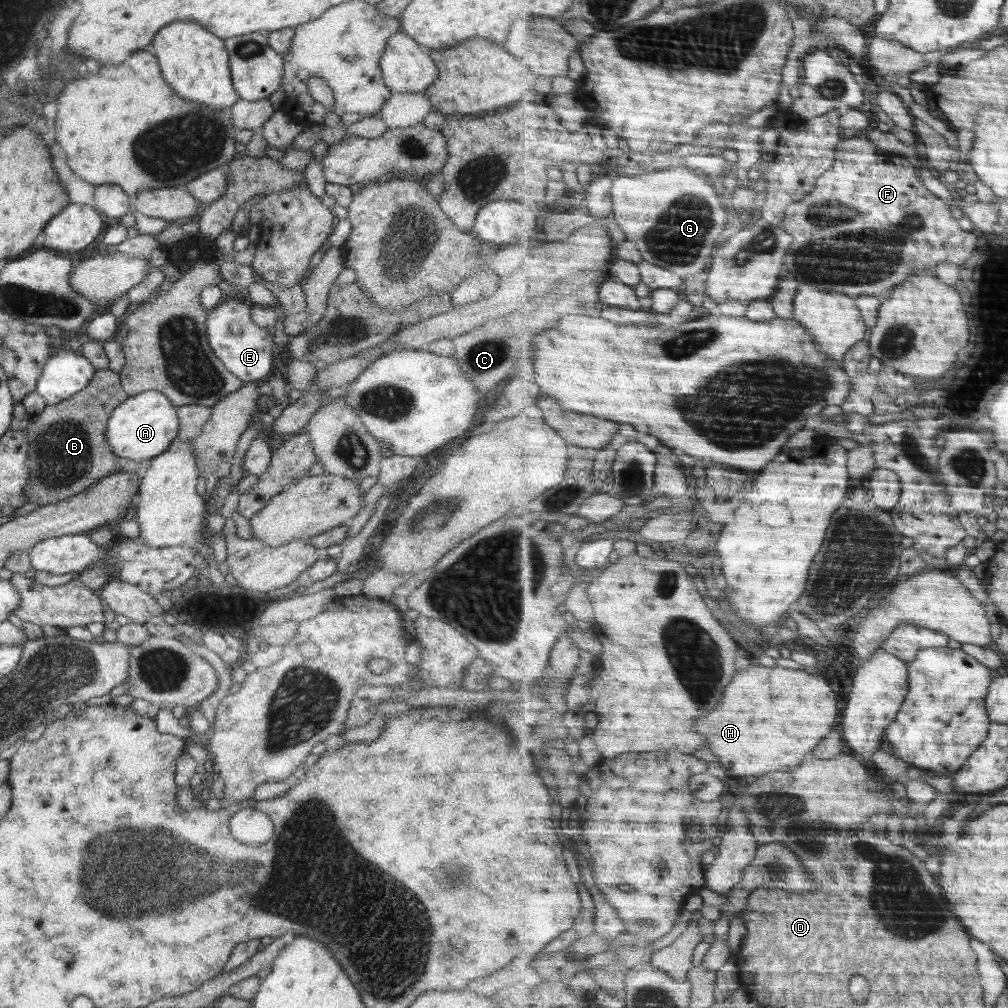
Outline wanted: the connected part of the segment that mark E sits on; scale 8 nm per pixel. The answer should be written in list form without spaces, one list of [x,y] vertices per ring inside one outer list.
[[[225,297],[207,312],[206,339],[212,353],[234,376],[247,383],[262,381],[272,372],[273,336],[269,328],[264,329],[253,323],[249,305],[244,300]]]

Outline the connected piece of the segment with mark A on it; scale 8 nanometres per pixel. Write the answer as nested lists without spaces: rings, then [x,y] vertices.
[[[147,390],[127,397],[113,411],[106,424],[106,441],[119,457],[137,463],[166,452],[178,436],[180,421],[176,407],[157,390]]]

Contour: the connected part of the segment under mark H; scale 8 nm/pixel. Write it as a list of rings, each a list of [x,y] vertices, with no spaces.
[[[752,664],[748,670],[738,672],[738,678],[730,684],[726,698],[722,698],[722,706],[714,710],[712,716],[700,720],[698,732],[710,738],[710,748],[726,770],[730,770],[731,780],[760,776],[774,770],[796,768],[804,762],[804,758],[826,738],[838,718],[838,695],[830,682],[822,676],[814,676],[807,670],[788,669],[784,667],[766,667]]]

